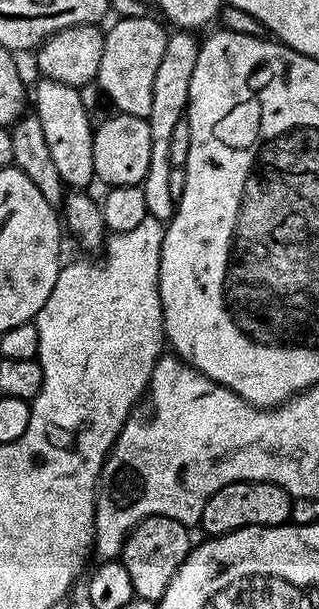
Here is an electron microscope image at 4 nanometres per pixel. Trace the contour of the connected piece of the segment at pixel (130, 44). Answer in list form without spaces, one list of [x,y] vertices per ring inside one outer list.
[[[156,16],[153,17],[125,17],[107,29],[95,78],[96,84],[101,84],[102,91],[113,100],[114,110],[143,118],[148,118],[151,111],[155,71],[159,67],[159,59],[163,59],[163,47],[167,47],[166,26]]]

